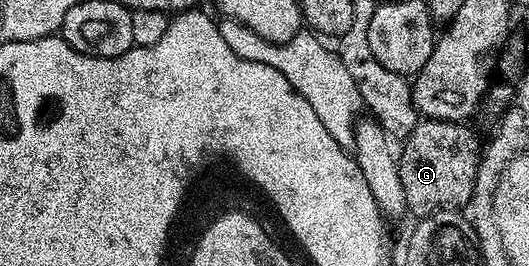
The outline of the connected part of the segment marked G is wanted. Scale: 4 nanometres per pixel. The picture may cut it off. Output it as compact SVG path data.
M420 119L410 135L402 141L398 153L402 187L406 190L408 213L416 219L426 218L440 209L459 210L472 200L482 156L482 141L476 138L471 124L459 121Z

